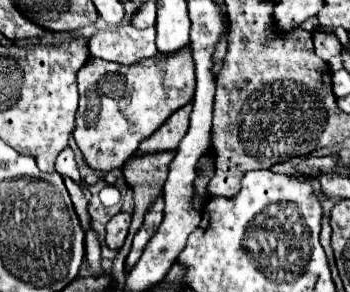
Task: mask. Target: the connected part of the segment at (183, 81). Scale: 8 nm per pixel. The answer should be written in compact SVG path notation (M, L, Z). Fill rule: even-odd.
M177 52L177 56L153 56L153 60L141 60L135 66L123 66L117 62L105 62L101 58L89 58L85 66L77 72L79 84L79 110L77 124L73 130L75 142L85 158L85 164L97 172L111 172L115 168L123 168L125 160L133 156L139 144L149 138L155 130L159 130L165 120L191 102L195 92L195 72L193 58L189 52Z

